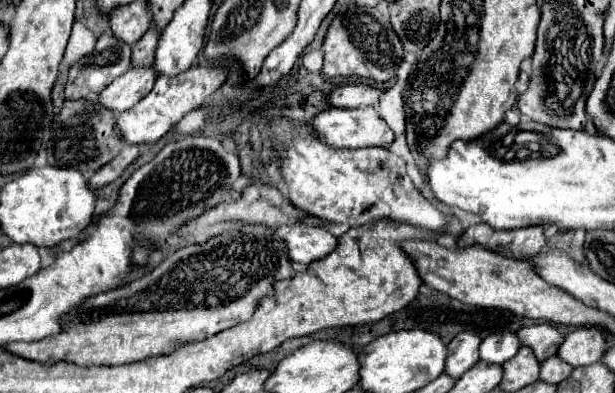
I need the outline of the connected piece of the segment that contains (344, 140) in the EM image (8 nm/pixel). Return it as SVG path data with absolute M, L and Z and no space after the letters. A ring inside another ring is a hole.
M372 106L340 110L328 108L316 114L314 134L320 134L334 148L366 148L394 142L392 128Z

